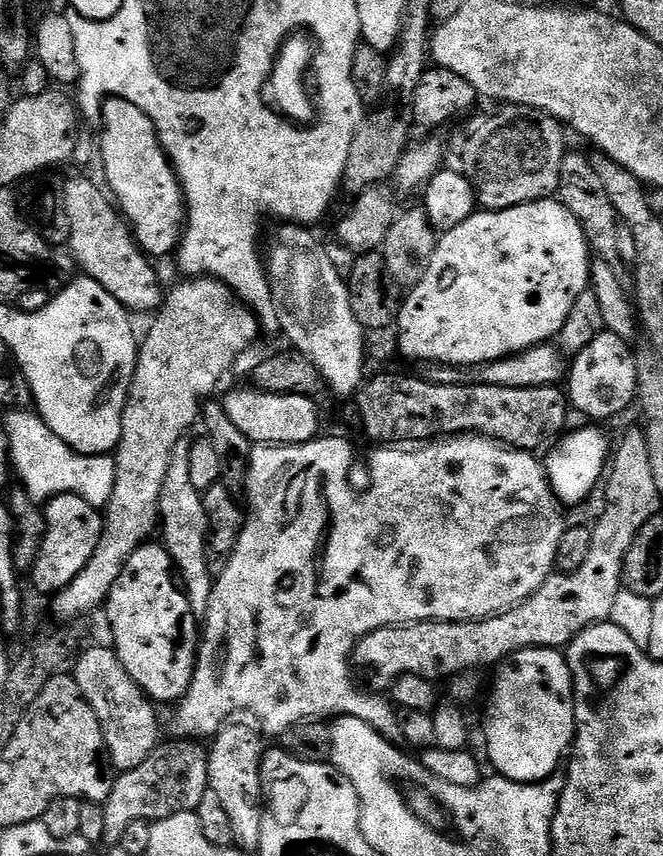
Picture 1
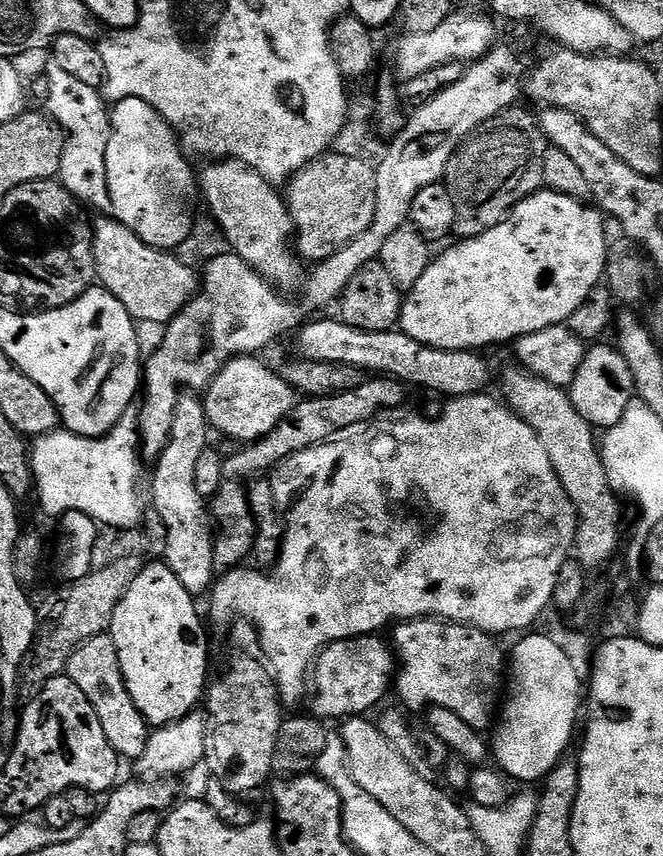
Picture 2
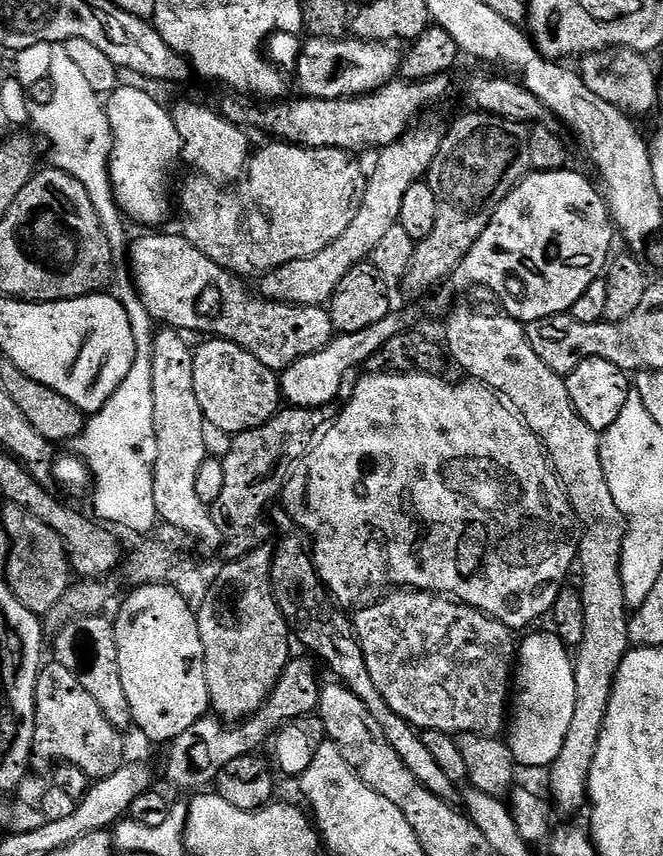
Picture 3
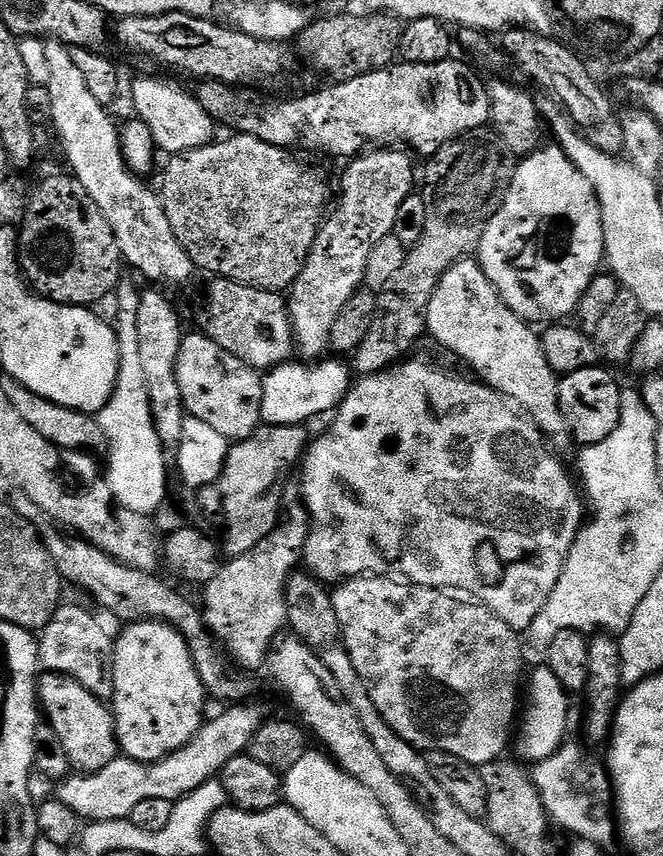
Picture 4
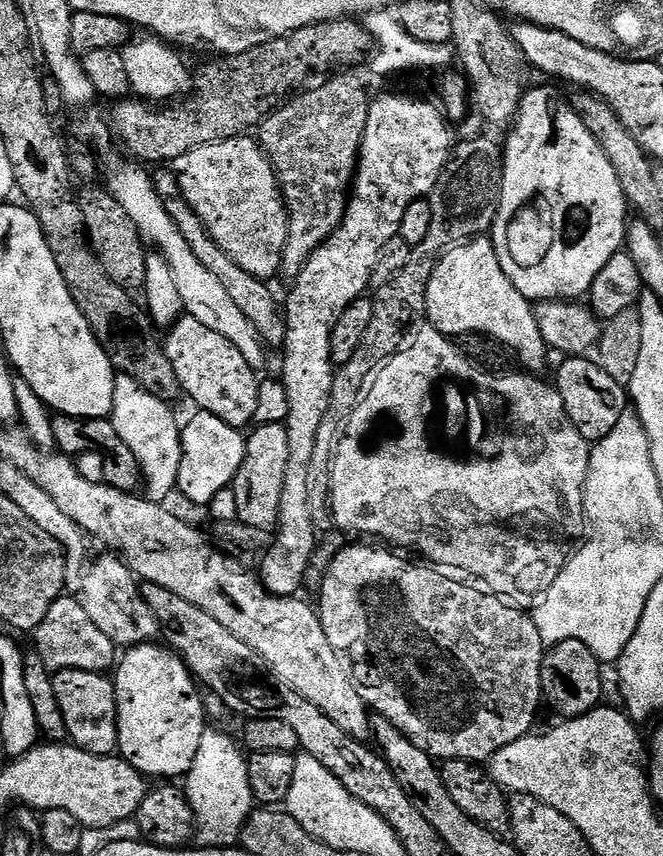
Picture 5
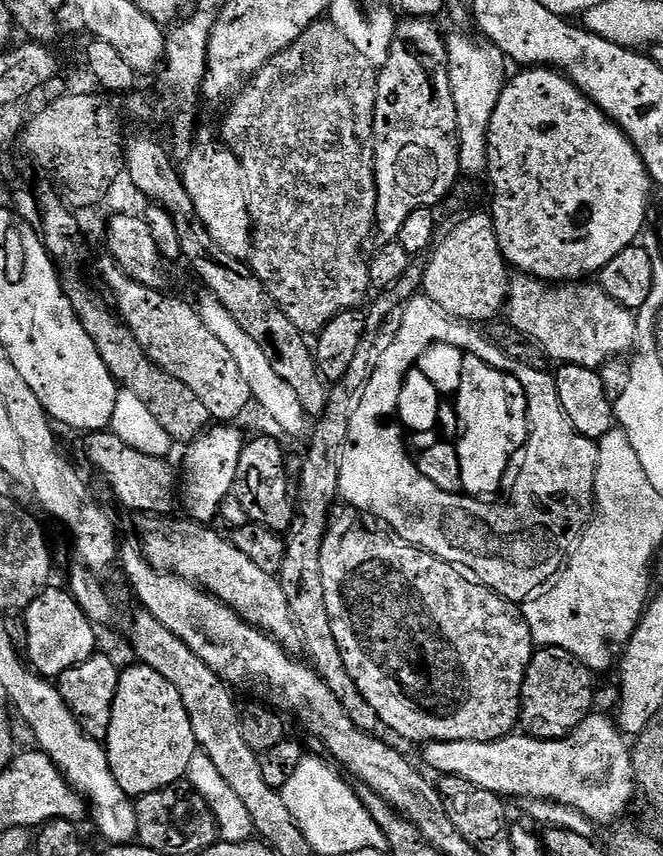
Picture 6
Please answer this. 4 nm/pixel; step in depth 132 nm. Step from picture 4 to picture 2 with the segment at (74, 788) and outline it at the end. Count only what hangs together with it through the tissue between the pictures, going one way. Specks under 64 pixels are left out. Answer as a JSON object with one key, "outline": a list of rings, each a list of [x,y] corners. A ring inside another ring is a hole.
{"outline":[[[380,634],[351,636],[349,640],[335,640],[320,651],[314,661],[316,693],[312,696],[311,715],[328,722],[343,722],[381,707],[380,699],[390,692],[398,671],[396,653],[391,643],[382,637]]]}

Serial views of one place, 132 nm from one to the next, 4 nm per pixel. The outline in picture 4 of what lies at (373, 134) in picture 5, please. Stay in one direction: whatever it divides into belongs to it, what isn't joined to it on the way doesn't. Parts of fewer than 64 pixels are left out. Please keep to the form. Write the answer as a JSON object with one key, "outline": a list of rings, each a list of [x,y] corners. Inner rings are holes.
{"outline":[[[380,146],[375,150],[365,150],[349,163],[352,165],[345,170],[344,181],[340,184],[340,201],[336,209],[334,204],[321,223],[310,254],[287,293],[294,344],[305,361],[319,361],[329,351],[330,330],[334,330],[342,306],[350,302],[353,294],[361,291],[366,262],[370,262],[374,246],[378,246],[382,238],[395,233],[398,206],[413,195],[412,183],[416,180],[413,153],[408,150],[399,152],[396,148],[399,147]],[[285,499],[280,523],[254,550],[231,557],[216,569],[216,575],[203,585],[204,623],[226,649],[227,655],[236,660],[241,669],[265,667],[279,634],[288,624],[286,590],[288,579],[301,567],[304,547],[308,544],[308,531],[313,531],[312,518],[303,499]]]}

